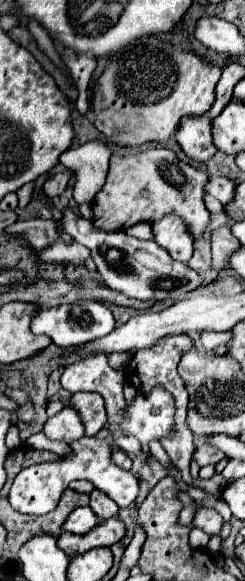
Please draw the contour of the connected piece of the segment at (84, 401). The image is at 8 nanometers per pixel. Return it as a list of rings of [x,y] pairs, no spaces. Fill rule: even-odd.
[[[74,393],[70,405],[80,413],[86,435],[96,435],[106,425],[106,409],[104,401],[98,393]]]

